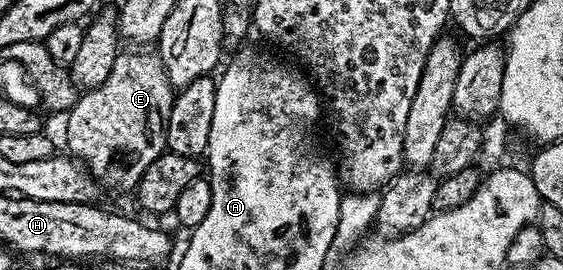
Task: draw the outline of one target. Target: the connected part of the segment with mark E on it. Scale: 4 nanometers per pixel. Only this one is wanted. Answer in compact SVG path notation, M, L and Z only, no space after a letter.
M120 52L109 77L96 89L86 90L65 117L66 152L81 161L104 190L134 190L139 177L145 175L145 167L165 152L167 143L171 80L158 52L131 52L135 53Z

